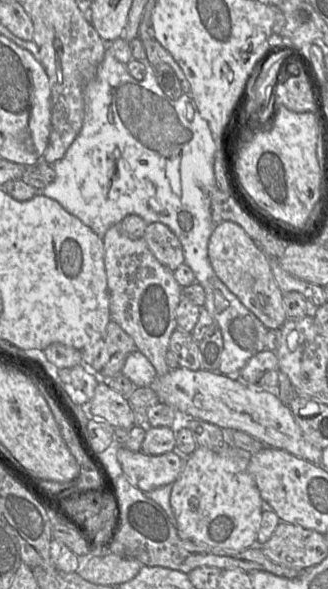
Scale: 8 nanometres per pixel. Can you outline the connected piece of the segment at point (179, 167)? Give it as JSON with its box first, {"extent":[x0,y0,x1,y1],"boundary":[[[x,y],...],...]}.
{"extent":[37,46,268,376],"boundary":[[[107,46],[95,78],[85,88],[85,117],[81,131],[65,155],[53,164],[54,181],[37,190],[37,194],[57,201],[101,239],[110,227],[119,225],[130,214],[140,216],[147,224],[160,222],[166,225],[180,241],[184,263],[192,269],[195,282],[205,290],[204,308],[220,328],[223,350],[217,372],[234,376],[252,356],[266,349],[268,329],[218,278],[208,259],[208,241],[217,225],[211,214],[216,145],[191,93],[182,94],[177,100],[170,99],[159,87],[148,59],[141,61],[147,65],[145,75],[142,80],[136,80],[128,72],[126,64],[118,61]]]}

